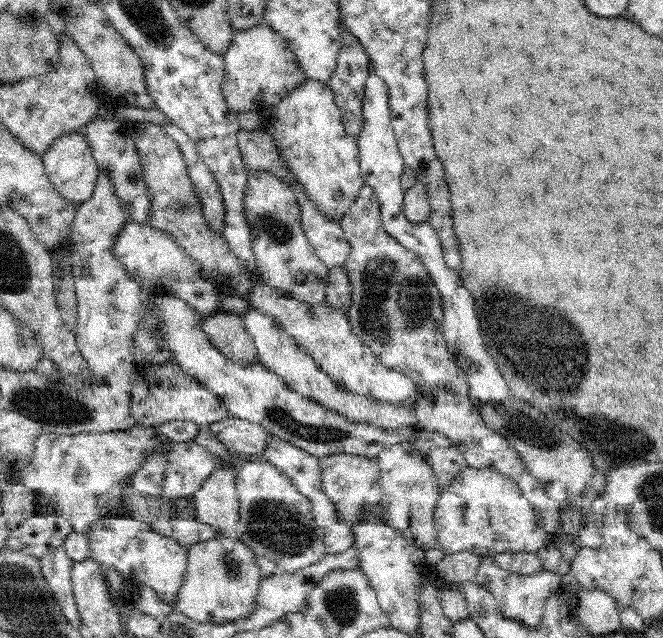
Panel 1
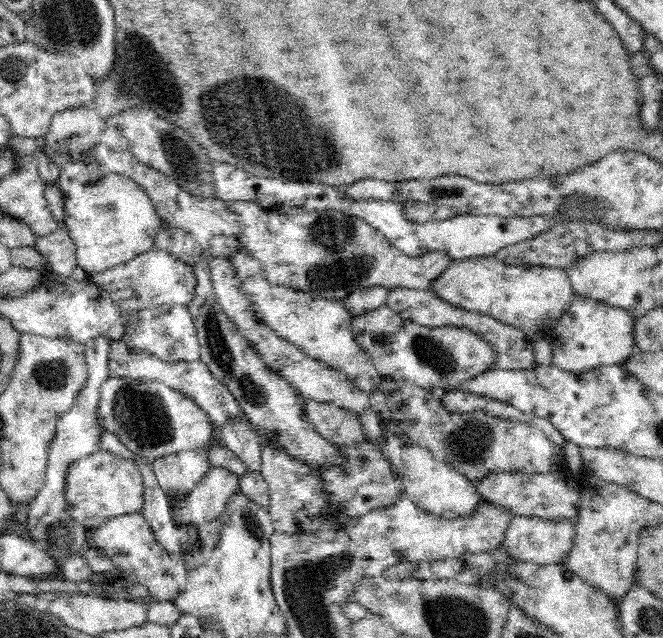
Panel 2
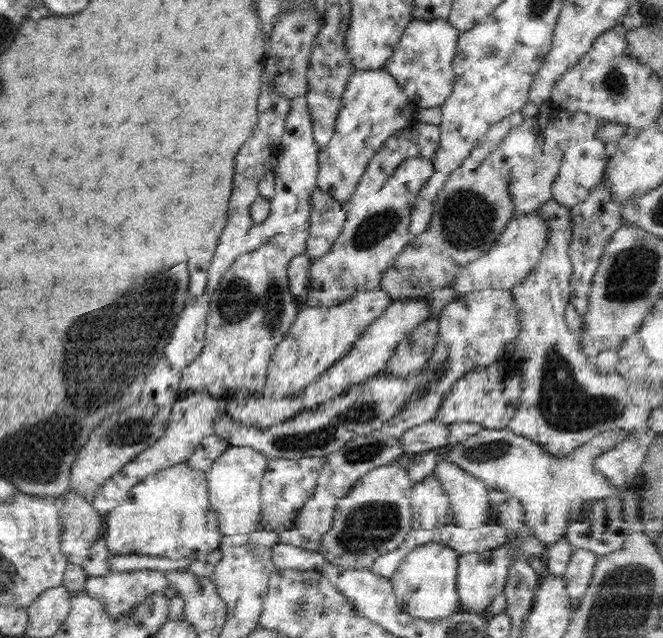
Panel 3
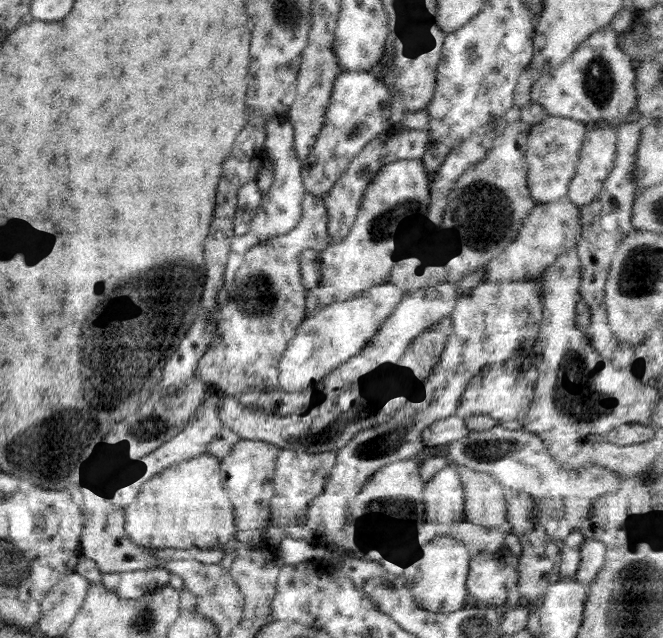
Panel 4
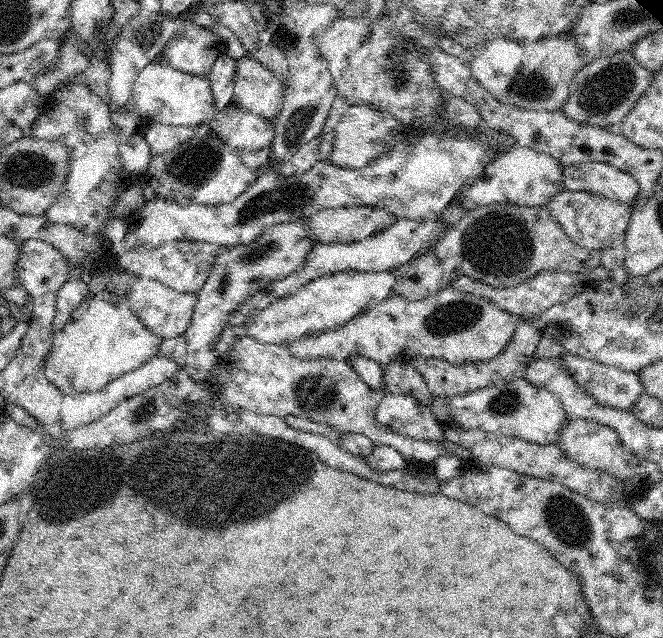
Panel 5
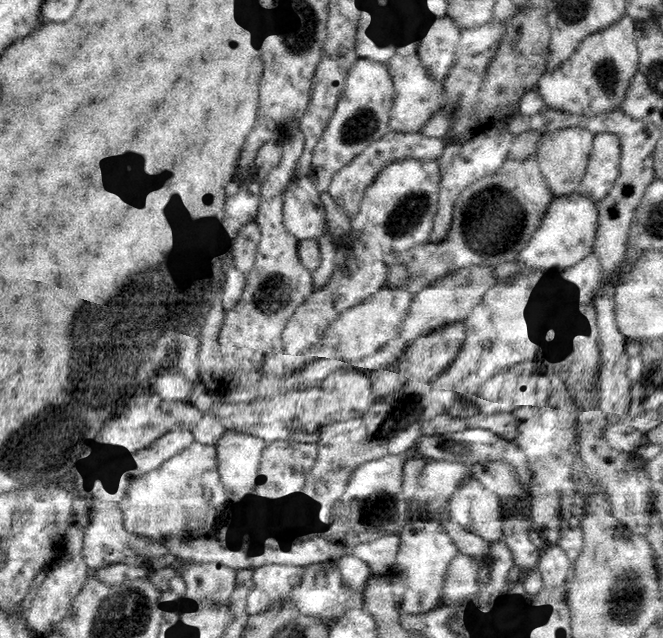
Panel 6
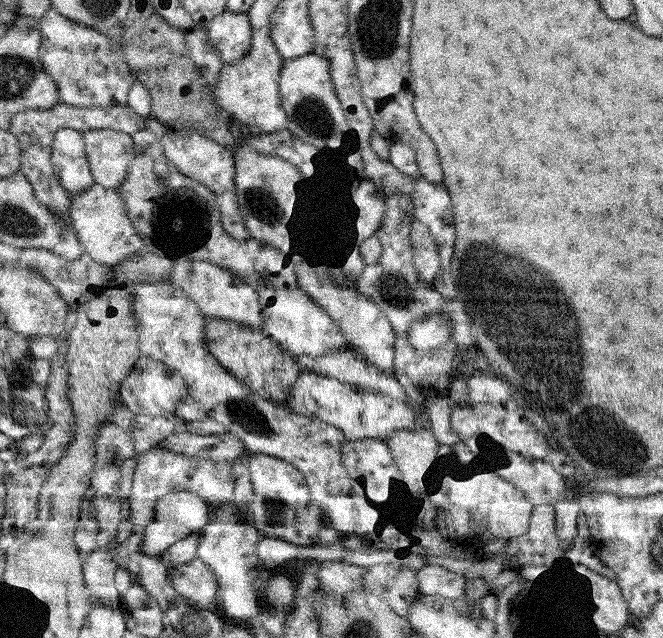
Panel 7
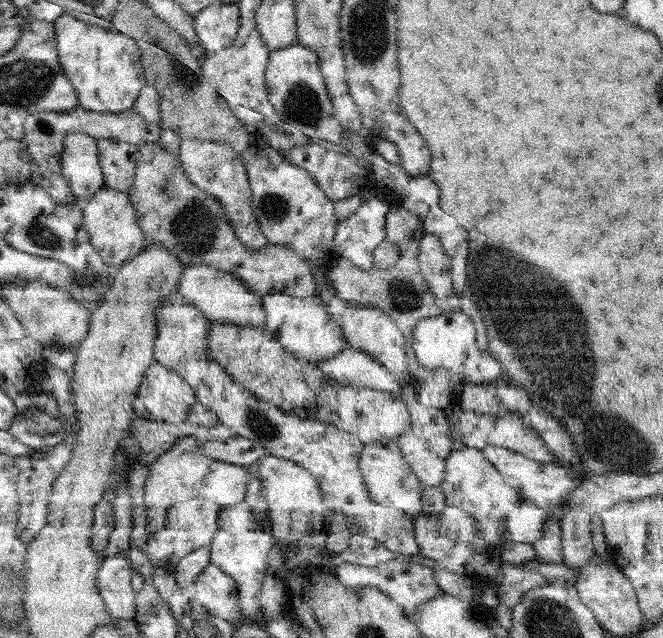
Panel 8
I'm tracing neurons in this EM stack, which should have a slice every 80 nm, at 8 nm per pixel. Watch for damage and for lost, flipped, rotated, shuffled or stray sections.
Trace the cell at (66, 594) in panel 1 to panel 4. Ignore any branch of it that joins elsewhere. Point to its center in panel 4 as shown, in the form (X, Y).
(591, 553)

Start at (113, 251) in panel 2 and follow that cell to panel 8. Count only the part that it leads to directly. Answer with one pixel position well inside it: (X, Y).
(472, 483)

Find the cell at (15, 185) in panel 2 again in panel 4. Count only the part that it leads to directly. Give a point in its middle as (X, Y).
(128, 585)

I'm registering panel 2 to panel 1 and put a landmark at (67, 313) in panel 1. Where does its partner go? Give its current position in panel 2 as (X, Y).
(397, 575)

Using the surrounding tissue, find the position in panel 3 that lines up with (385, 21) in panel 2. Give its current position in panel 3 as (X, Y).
(68, 193)

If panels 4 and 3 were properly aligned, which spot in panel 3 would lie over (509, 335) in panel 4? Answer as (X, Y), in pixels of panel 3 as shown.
(494, 340)

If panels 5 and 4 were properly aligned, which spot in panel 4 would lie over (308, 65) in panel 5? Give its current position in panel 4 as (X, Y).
(533, 474)

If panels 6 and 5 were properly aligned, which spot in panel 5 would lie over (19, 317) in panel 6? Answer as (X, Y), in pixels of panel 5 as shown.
(170, 574)

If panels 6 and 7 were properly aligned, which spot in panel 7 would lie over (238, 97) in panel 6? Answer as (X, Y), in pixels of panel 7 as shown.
(434, 94)

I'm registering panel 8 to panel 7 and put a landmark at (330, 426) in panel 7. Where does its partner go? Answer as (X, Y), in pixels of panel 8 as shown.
(341, 433)

